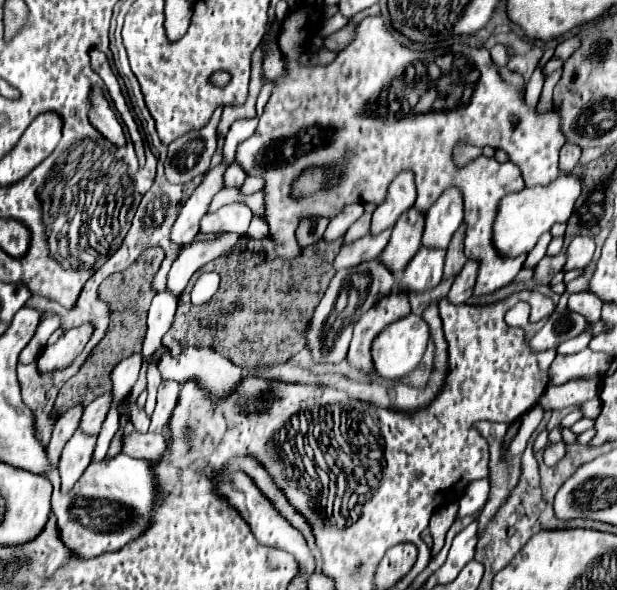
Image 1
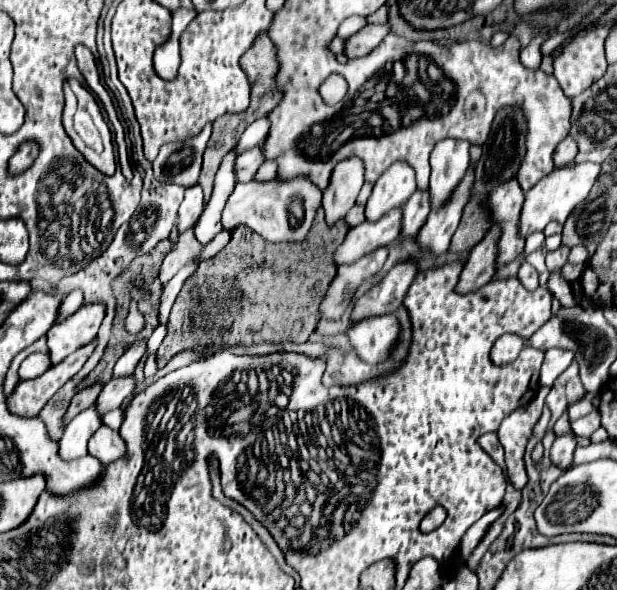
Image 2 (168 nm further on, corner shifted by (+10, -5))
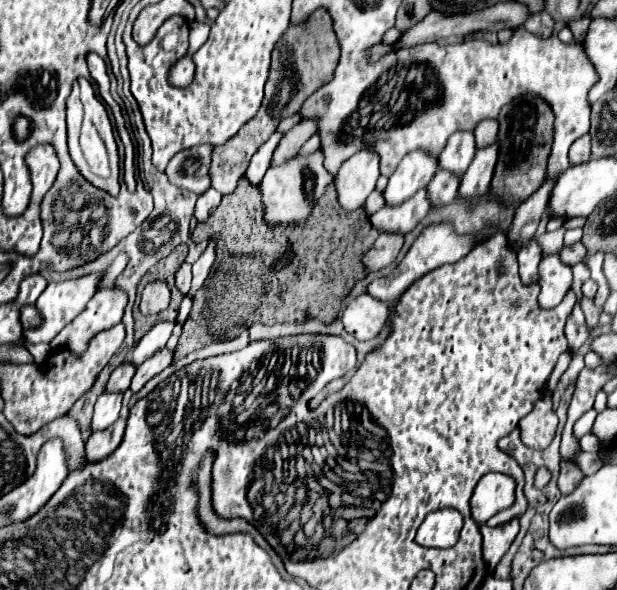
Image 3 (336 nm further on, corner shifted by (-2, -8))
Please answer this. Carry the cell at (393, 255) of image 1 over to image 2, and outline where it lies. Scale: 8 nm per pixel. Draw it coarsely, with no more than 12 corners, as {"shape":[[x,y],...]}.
{"shape":[[428,190],[404,204],[402,238],[414,236],[430,214]]}

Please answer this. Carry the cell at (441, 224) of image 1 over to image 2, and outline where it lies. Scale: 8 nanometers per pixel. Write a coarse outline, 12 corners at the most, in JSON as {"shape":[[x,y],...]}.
{"shape":[[440,140],[430,154],[432,208],[470,164],[466,140]]}

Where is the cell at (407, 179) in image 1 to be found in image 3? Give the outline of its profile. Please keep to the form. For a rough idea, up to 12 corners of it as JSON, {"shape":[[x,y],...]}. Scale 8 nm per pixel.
{"shape":[[408,153],[390,175],[386,205],[396,207],[430,183],[438,159]]}

